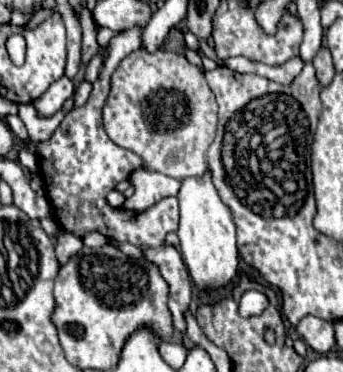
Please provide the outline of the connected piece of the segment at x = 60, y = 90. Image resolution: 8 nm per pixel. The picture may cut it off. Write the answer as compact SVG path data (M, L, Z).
M62 76L62 80L56 80L38 100L32 102L32 106L36 108L36 112L44 118L50 118L54 116L62 106L64 102L74 94L74 88L72 88L72 80L68 80L66 76Z

